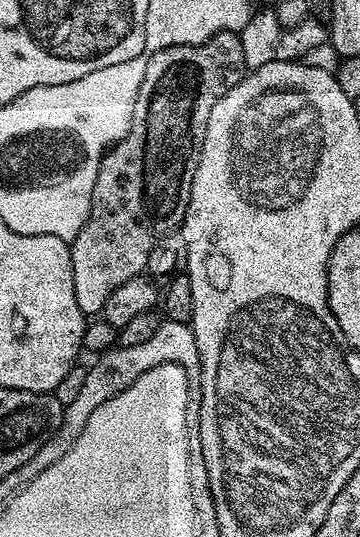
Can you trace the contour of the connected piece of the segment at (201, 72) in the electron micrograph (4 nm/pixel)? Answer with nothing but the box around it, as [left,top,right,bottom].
[69,31,248,315]

